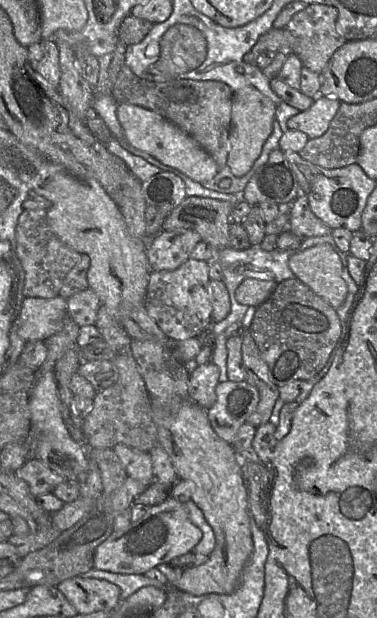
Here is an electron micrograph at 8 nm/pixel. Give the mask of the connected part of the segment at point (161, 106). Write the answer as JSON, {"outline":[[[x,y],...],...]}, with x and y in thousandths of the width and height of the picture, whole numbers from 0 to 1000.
{"outline":[[[313,66],[289,107],[294,154],[305,165],[358,170],[406,180],[507,220],[576,264],[578,277],[605,256],[613,167],[618,147],[584,131],[467,128],[432,134],[379,129],[334,105],[337,74]]]}

